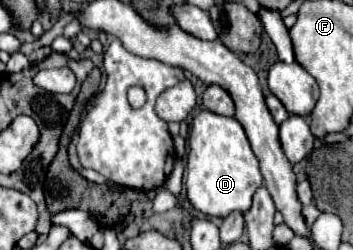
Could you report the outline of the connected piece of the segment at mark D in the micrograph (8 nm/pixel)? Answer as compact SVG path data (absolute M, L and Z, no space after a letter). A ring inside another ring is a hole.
M201 110L189 128L189 156L187 156L187 198L195 210L207 216L225 218L233 210L249 210L255 190L263 184L259 160L255 158L243 126L235 118L217 116Z

